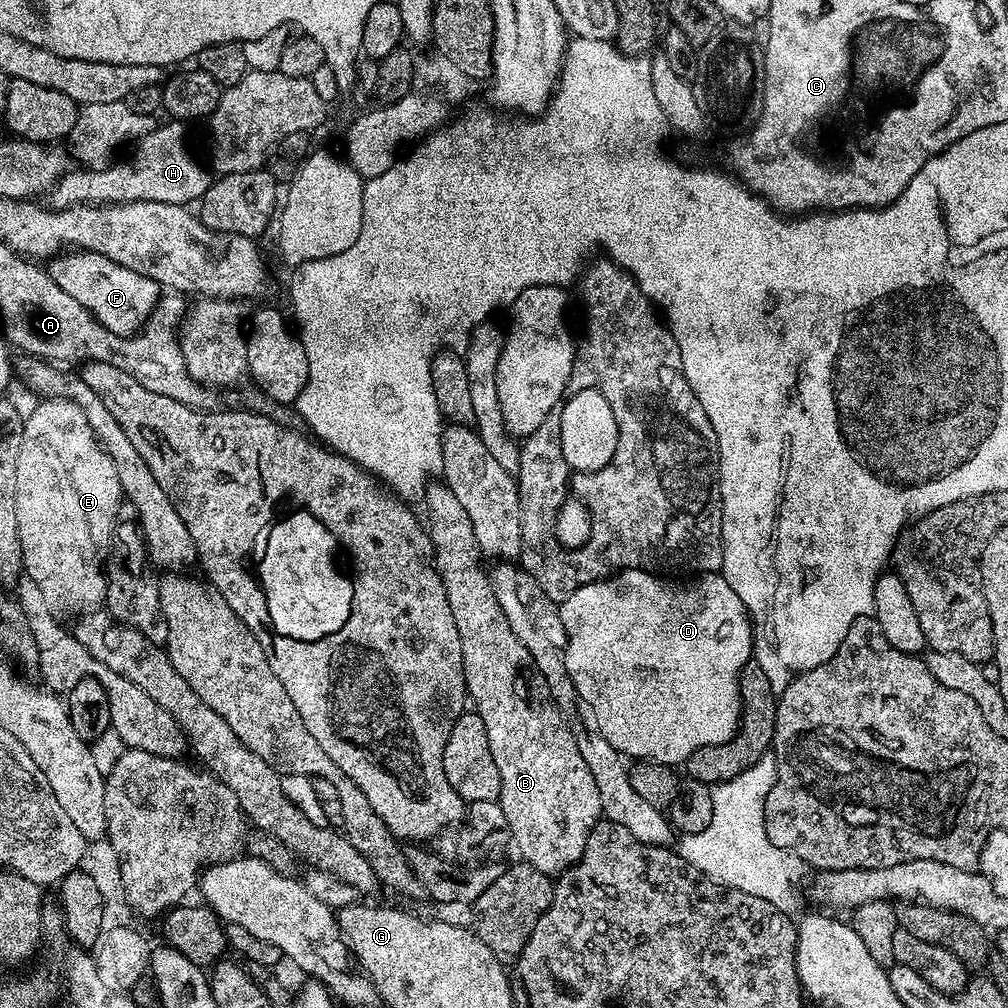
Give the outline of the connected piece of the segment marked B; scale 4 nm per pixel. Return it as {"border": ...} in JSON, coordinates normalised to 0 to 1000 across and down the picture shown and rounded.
{"border":[[[429,478],[421,487],[419,503],[421,503],[419,519],[424,524],[425,533],[429,539],[429,554],[433,561],[433,567],[438,573],[438,581],[442,585],[442,597],[446,597],[446,609],[450,609],[450,621],[454,621],[454,633],[458,633],[458,661],[460,662],[462,690],[467,697],[468,694],[472,697],[469,698],[471,706],[476,709],[478,716],[482,716],[482,732],[486,732],[486,748],[490,748],[490,760],[494,760],[494,768],[496,769],[494,797],[498,800],[498,808],[502,808],[503,826],[510,841],[512,837],[513,843],[516,844],[515,852],[519,856],[530,859],[549,871],[555,870],[556,866],[569,860],[575,854],[581,839],[581,831],[585,831],[589,819],[595,816],[597,813],[593,780],[589,780],[589,771],[586,770],[585,763],[582,762],[577,748],[573,748],[573,736],[569,736],[569,728],[560,714],[560,709],[552,703],[552,697],[544,691],[543,686],[530,674],[528,654],[522,645],[522,641],[518,641],[518,637],[514,637],[514,632],[510,630],[510,625],[506,625],[506,617],[502,617],[502,609],[498,609],[498,601],[494,601],[494,593],[488,584],[488,572],[482,566],[482,563],[480,567],[479,562],[476,561],[478,549],[474,542],[474,534],[470,534],[470,521],[467,520],[462,506],[458,506],[458,498],[454,498],[454,494],[450,494],[450,490],[444,485],[443,480]]]}

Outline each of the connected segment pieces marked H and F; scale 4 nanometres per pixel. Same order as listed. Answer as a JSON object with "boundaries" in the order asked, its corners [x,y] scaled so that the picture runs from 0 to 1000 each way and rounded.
{"boundaries":[[[[179,119],[156,124],[152,130],[138,138],[128,159],[114,160],[94,169],[68,169],[52,184],[47,191],[51,205],[73,206],[77,202],[127,202],[129,199],[163,200],[167,203],[189,203],[201,197],[210,175],[188,153],[185,145],[184,122]]],[[[67,248],[51,255],[46,269],[51,278],[58,280],[58,284],[77,300],[77,304],[83,304],[102,325],[118,333],[136,332],[149,311],[160,301],[161,287],[153,276],[133,272],[133,268],[125,268],[125,264],[117,264],[117,260],[101,252]]]]}

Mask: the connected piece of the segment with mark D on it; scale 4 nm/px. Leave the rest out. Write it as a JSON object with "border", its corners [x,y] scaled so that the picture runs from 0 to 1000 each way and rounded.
{"border":[[[622,563],[620,567],[613,567],[601,575],[590,575],[587,579],[569,585],[569,589],[563,591],[555,600],[555,605],[562,631],[562,665],[581,700],[585,700],[589,712],[593,712],[593,724],[599,729],[601,736],[605,736],[605,740],[609,740],[623,752],[675,760],[685,752],[685,748],[688,748],[688,744],[718,738],[725,730],[730,729],[730,724],[734,721],[734,667],[748,651],[748,624],[736,593],[728,589],[724,577],[720,577],[717,569],[694,569],[689,573],[680,574],[683,575],[680,579],[670,579],[667,575],[670,574],[638,567],[632,563]]]}

